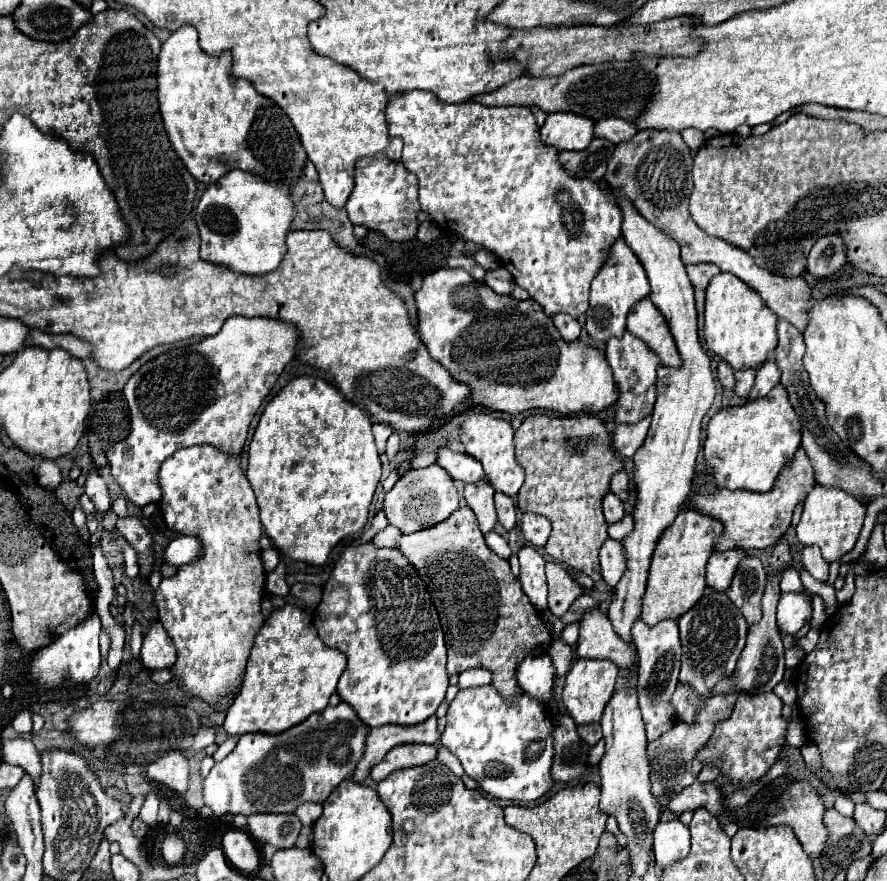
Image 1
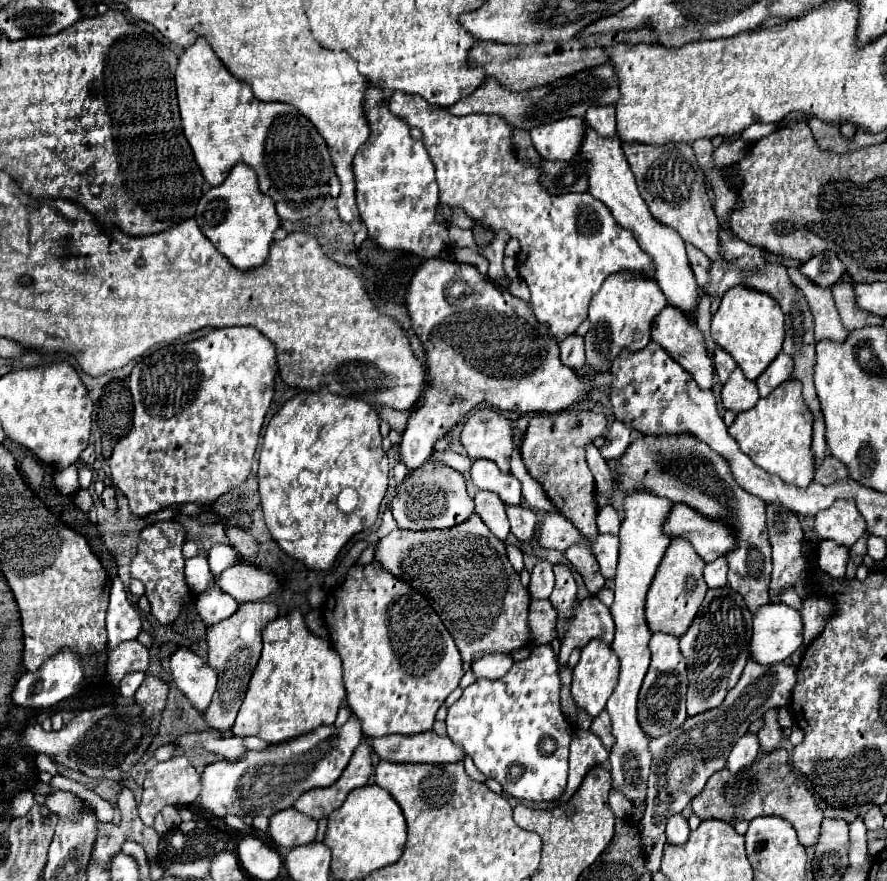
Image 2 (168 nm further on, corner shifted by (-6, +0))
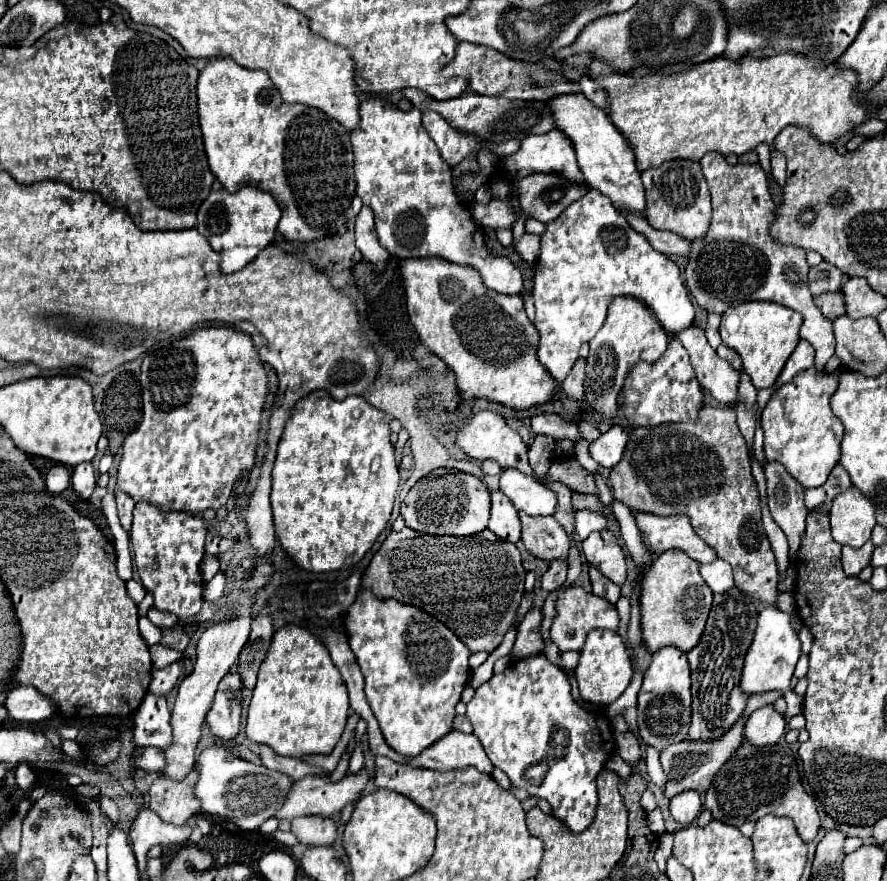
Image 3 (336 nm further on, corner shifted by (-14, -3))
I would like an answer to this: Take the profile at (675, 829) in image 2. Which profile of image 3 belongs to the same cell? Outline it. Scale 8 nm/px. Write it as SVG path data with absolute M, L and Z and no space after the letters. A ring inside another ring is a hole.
M682 792L670 800L670 814L674 816L678 826L688 826L702 812L702 800L698 792Z

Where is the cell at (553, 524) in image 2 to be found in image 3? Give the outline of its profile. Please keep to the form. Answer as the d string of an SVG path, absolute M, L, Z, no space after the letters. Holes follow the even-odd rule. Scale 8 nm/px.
M610 530L592 532L582 544L582 554L590 564L594 564L606 578L614 584L622 584L626 580L626 562L624 550L618 544L616 536Z

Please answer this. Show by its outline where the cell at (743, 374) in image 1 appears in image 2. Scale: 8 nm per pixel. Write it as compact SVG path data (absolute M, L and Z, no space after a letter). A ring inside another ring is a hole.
M736 367L730 373L730 379L722 385L720 399L722 399L724 409L740 413L740 411L746 411L746 409L754 407L756 401L760 399L760 395L758 395L756 383L750 381L750 379L746 379L744 373Z

